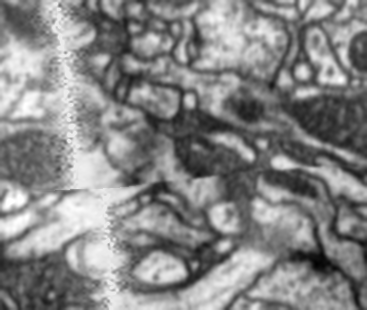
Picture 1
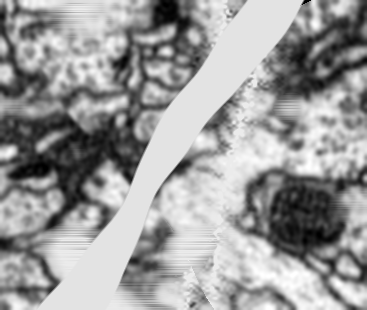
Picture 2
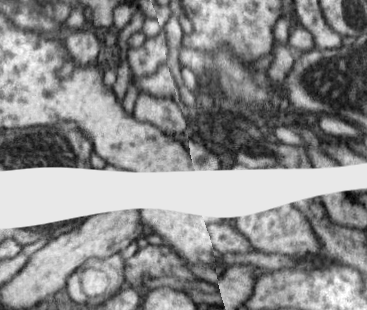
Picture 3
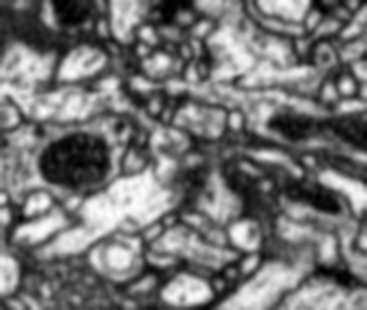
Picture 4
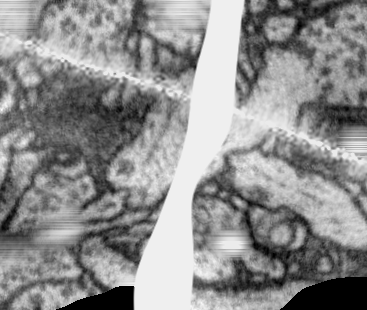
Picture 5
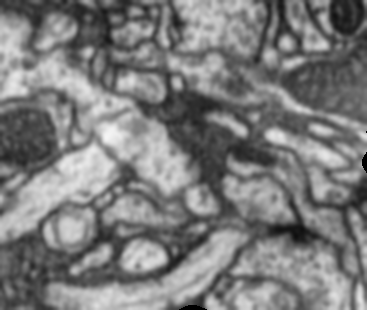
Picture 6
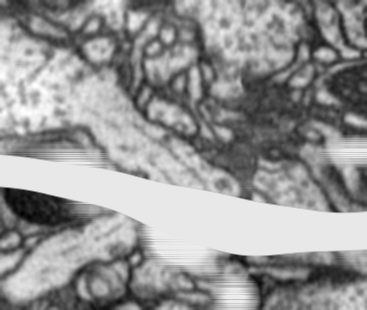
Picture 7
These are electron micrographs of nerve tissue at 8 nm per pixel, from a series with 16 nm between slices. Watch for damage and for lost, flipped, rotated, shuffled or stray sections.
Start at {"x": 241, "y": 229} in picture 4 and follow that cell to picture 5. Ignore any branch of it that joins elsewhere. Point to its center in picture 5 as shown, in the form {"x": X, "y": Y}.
{"x": 109, "y": 206}

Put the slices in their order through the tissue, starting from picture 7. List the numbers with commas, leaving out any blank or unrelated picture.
7, 5, 3, 2, 6, 1, 4

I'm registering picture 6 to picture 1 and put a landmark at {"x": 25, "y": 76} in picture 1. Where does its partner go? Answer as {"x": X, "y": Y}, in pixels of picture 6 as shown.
{"x": 8, "y": 56}

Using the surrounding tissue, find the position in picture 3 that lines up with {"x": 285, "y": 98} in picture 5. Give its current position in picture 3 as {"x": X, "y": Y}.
{"x": 90, "y": 115}

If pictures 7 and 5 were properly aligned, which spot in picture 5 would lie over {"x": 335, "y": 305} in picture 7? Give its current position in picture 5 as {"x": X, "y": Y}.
{"x": 6, "y": 274}

